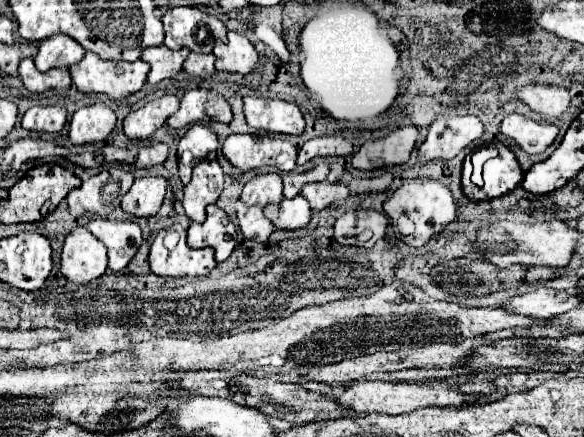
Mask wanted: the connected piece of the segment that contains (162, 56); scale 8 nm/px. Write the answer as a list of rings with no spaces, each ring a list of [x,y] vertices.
[[[150,46],[142,50],[142,60],[150,64],[148,82],[158,84],[164,78],[172,78],[176,72],[182,70],[182,62],[188,56],[188,48],[182,50],[170,50],[166,46]]]

